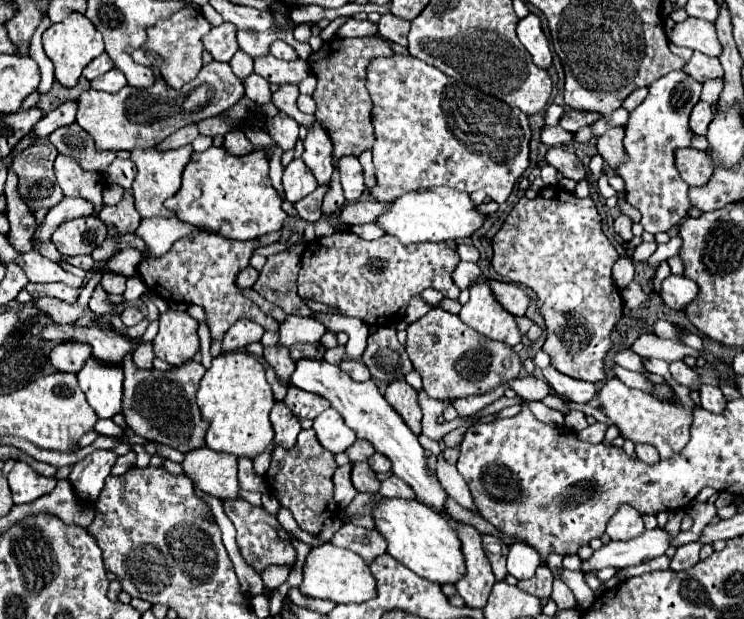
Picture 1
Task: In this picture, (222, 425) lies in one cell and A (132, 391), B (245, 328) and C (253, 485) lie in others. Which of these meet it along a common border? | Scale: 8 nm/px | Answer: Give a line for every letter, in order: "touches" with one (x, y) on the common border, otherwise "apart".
A: touches (199, 409)
B: touches (233, 351)
C: touches (245, 457)

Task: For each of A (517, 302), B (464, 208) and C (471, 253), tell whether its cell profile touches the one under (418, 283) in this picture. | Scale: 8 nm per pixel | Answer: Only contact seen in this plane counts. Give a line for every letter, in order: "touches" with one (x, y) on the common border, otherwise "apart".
A: apart
B: touches (419, 243)
C: touches (457, 252)

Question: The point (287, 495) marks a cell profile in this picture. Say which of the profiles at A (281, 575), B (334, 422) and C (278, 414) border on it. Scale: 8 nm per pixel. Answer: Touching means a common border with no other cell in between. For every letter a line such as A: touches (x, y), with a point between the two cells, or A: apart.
A: apart
B: touches (320, 443)
C: touches (294, 443)

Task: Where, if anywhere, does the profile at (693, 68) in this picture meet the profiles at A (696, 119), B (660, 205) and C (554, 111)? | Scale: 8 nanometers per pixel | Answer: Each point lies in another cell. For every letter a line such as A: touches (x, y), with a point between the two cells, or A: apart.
A: apart
B: touches (691, 76)
C: apart

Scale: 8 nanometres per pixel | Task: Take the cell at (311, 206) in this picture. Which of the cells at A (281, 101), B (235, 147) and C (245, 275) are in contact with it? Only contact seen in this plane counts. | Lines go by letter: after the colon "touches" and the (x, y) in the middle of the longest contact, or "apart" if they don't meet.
A: apart
B: apart
C: apart

